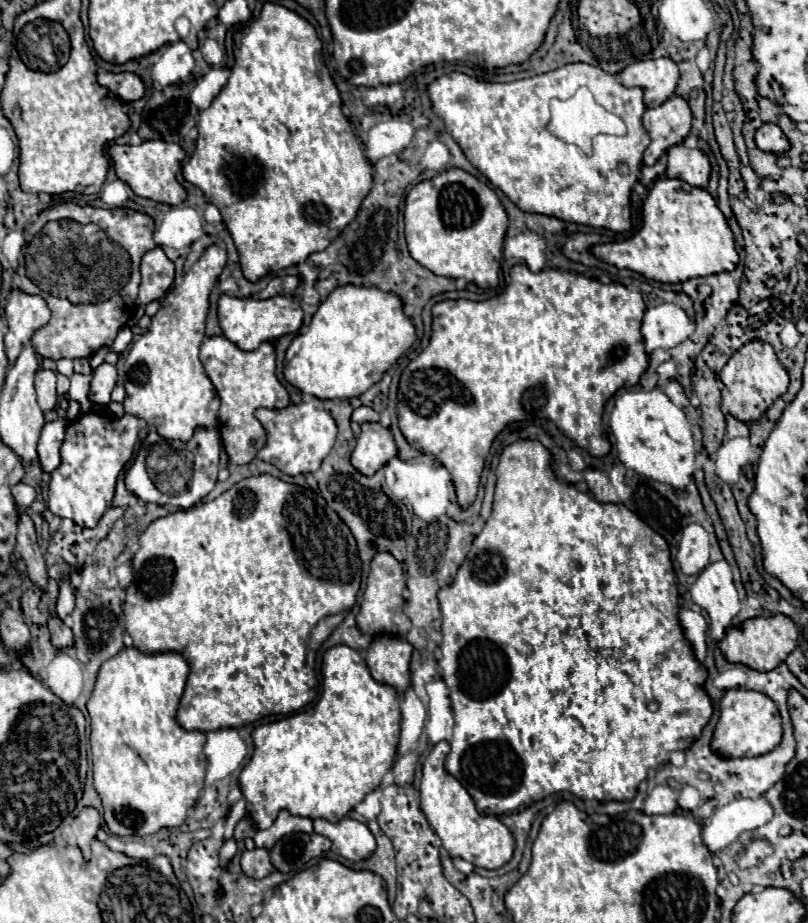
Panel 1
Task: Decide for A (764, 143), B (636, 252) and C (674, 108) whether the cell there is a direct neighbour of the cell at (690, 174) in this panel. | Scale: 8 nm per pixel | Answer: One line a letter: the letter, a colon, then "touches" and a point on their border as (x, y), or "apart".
A: apart
B: touches (685, 182)
C: touches (675, 144)

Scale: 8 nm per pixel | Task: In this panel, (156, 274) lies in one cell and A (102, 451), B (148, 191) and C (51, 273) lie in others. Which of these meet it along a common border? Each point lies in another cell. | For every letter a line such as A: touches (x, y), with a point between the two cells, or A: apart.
A: apart
B: apart
C: touches (140, 276)

